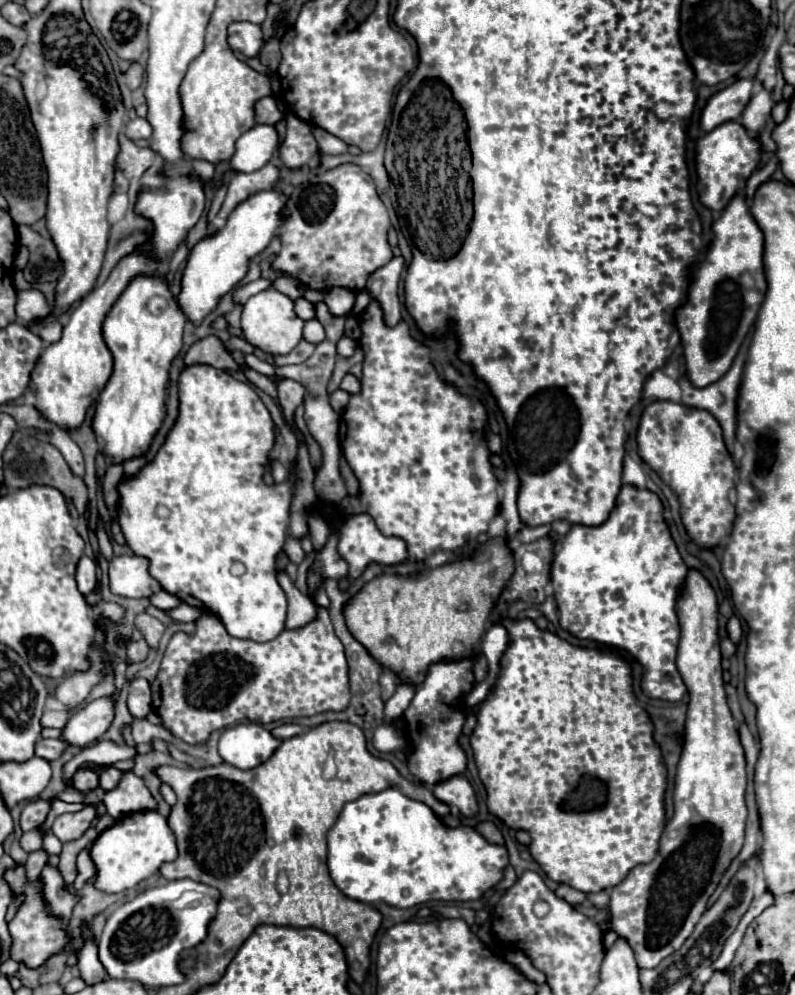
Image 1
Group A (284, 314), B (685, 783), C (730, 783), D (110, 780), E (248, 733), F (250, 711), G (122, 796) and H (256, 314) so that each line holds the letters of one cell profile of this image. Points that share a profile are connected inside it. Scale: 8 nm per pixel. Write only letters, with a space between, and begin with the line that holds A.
A H
B C
D
E
F
G

